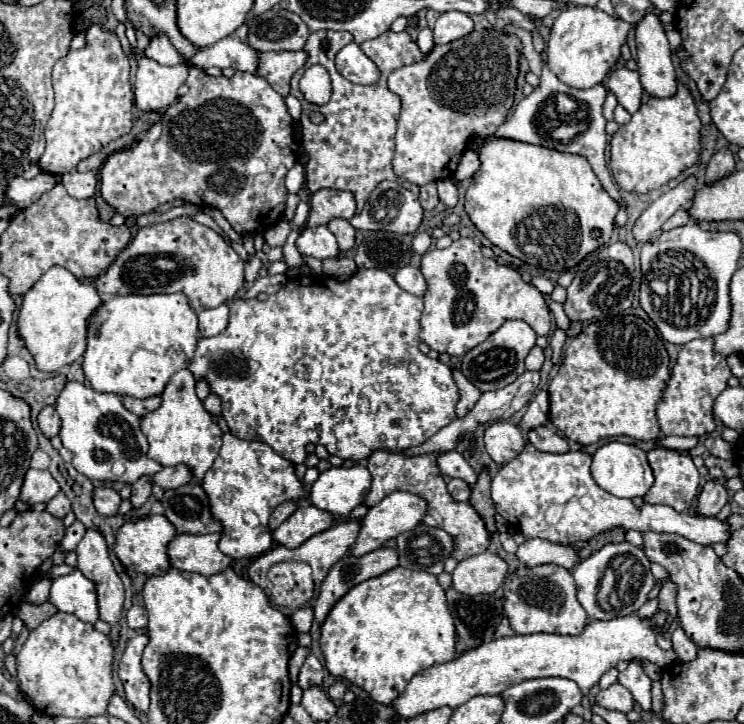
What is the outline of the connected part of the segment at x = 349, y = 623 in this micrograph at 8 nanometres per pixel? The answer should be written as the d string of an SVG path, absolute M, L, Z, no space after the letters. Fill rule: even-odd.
M394 567L352 587L334 605L320 631L320 649L330 675L364 689L374 701L382 705L392 705L392 701L404 693L410 679L420 671L432 665L448 663L456 657L456 629L444 589L440 587L436 575L430 575L426 571L408 571L404 567Z

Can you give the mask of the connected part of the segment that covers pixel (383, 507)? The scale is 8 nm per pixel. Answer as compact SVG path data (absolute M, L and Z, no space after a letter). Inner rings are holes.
M394 491L392 495L384 497L378 505L374 505L374 507L368 511L368 515L366 515L364 521L362 521L360 535L358 535L356 543L352 545L350 553L356 555L356 557L362 557L362 555L374 551L374 549L382 547L388 539L394 539L394 537L398 537L400 533L414 529L416 525L422 523L424 515L426 515L426 509L428 509L428 503L426 503L424 497L414 495L414 493L406 493L406 491Z

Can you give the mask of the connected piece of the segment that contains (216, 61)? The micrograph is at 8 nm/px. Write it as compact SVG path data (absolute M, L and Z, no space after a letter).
M224 37L212 47L206 47L192 57L192 63L196 63L196 67L200 69L216 65L222 69L232 67L236 71L246 71L254 75L258 71L258 61L260 61L258 53L252 47L248 47L244 41L234 37Z

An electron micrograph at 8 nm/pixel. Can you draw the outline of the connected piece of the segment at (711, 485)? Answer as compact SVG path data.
M718 481L704 483L700 495L698 495L698 513L700 515L718 515L720 509L728 503L728 491Z

